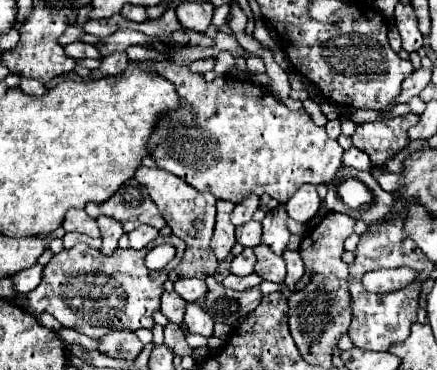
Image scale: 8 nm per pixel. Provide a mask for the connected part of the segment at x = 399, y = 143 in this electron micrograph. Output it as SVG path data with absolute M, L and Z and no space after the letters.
M409 112L405 116L397 116L393 120L381 120L381 122L365 122L359 124L353 138L353 144L367 152L371 162L381 168L391 160L397 152L401 152L405 146L409 146L407 130L409 126L417 124L419 116Z

